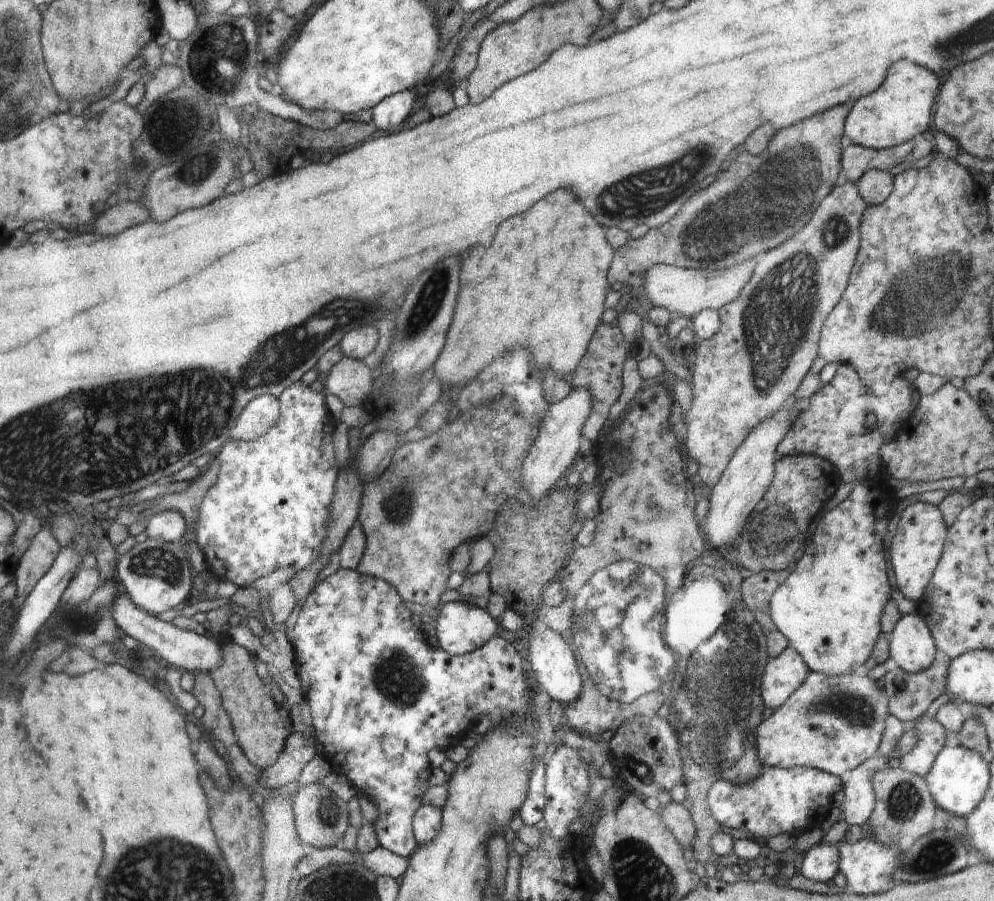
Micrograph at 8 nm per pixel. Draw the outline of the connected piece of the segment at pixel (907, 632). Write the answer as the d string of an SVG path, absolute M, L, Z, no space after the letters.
M902 615L891 630L889 658L909 673L925 671L937 658L937 645L924 618Z

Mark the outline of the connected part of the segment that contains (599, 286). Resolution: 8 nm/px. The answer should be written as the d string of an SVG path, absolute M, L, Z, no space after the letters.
M558 190L546 196L542 204L534 204L530 212L506 220L502 232L494 236L494 244L482 252L480 246L474 246L462 264L462 304L458 304L458 316L454 316L454 330L448 332L442 360L433 364L433 376L442 387L450 386L455 391L458 384L464 386L474 380L506 348L528 348L538 374L548 368L560 377L576 371L604 312L606 272L612 256L614 250L606 242L604 228L570 192Z

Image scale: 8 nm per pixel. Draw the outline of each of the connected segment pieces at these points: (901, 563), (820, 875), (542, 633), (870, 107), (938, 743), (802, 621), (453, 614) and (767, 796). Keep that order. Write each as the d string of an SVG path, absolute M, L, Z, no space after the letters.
M918 502L903 508L890 546L890 558L898 588L907 599L920 600L932 578L948 538L944 521L941 509L931 503Z
M817 844L807 850L797 873L817 883L832 882L838 872L838 844Z
M533 624L523 639L523 650L530 663L532 681L538 690L546 692L550 698L563 705L574 702L580 696L580 690L583 690L582 680L576 668L574 654L564 642L565 638L558 636L558 633L548 626Z
M902 60L889 68L888 76L876 92L858 99L846 119L846 136L849 143L871 149L896 147L916 140L932 120L932 104L938 94L938 78L927 68L920 68Z
M935 718L920 720L913 730L917 732L916 746L900 757L899 766L926 778L936 756L950 742L949 736Z
M874 477L855 483L848 498L829 510L821 518L811 542L800 560L786 577L786 584L778 588L774 604L769 604L774 624L797 649L810 671L825 675L845 675L863 671L878 635L880 616L888 600L888 574L884 556L884 534L890 516L888 492L882 488L882 480Z
M457 601L444 604L435 628L440 648L465 655L488 643L498 624L486 609Z
M766 767L765 771L757 778L748 783L747 785L733 785L730 781L723 781L720 779L718 782L715 782L712 787L709 788L708 792L708 807L710 809L710 812L713 813L713 817L724 826L731 826L732 828L738 828L738 830L745 830L748 832L751 832L752 834L755 834L757 838L761 842L764 840L771 839L772 837L781 835L781 834L793 834L799 836L805 831L811 831L813 828L818 828L822 825L822 823L825 820L822 820L824 818L824 814L828 814L827 810L824 812L824 810L818 810L818 808L827 808L828 806L832 806L834 798L834 794L840 790L840 788L843 788L844 782L840 782L840 778L838 778L838 775L833 775L824 771L819 771L815 768L810 767L794 767L791 769L781 769L778 767Z

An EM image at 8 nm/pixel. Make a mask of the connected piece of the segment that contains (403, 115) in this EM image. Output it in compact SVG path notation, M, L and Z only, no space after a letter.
M410 90L390 95L388 98L381 100L372 109L373 121L377 130L384 130L384 132L398 130L402 126L402 122L408 118L408 114L412 112L414 96Z

